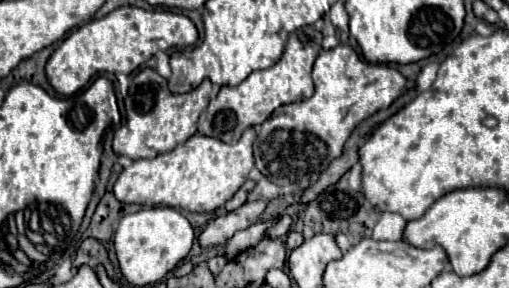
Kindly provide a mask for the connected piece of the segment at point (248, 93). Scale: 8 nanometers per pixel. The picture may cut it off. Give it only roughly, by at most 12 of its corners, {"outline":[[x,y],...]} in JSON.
{"outline":[[314,26],[292,32],[272,68],[220,88],[198,132],[226,144],[278,106],[314,94],[322,48]]}

